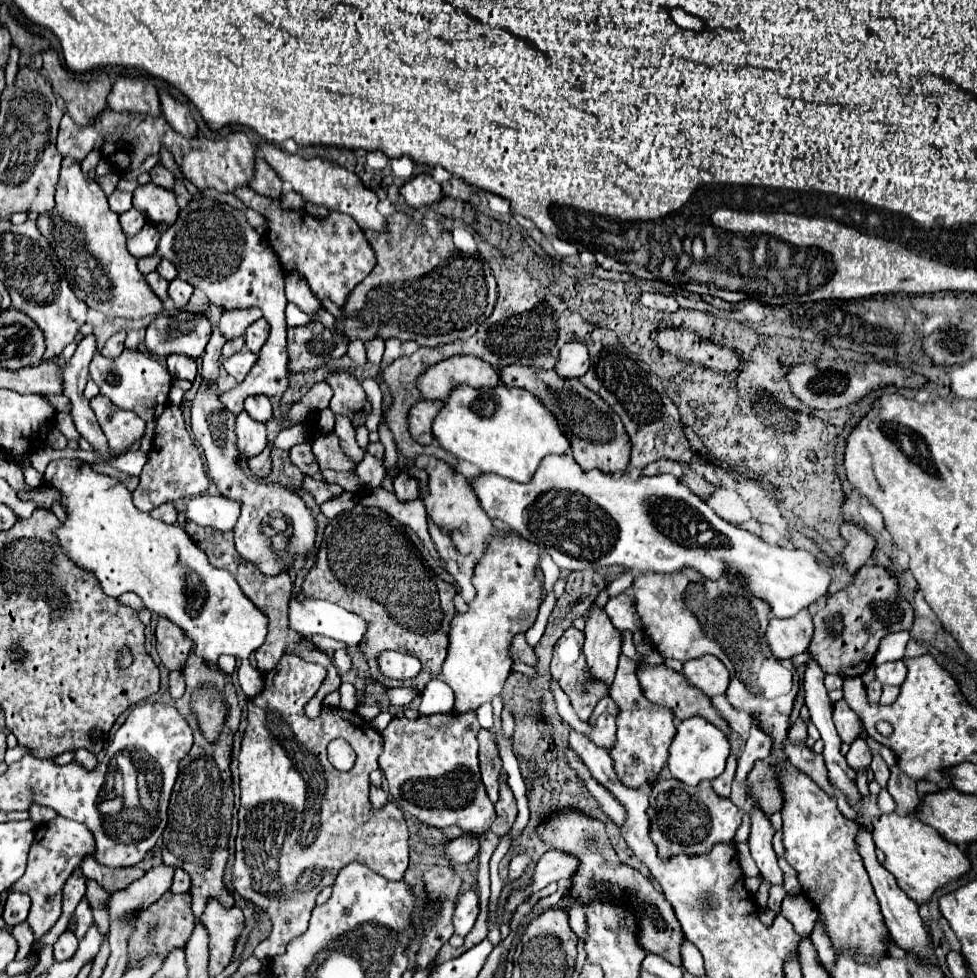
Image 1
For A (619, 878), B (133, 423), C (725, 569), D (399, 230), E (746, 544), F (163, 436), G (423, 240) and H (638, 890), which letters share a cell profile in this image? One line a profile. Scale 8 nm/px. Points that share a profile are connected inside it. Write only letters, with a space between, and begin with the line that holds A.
A H
B
C E
D G
F

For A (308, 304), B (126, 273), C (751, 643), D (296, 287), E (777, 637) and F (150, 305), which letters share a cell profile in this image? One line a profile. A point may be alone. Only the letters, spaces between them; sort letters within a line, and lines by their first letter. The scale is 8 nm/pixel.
A D
B F
C
E

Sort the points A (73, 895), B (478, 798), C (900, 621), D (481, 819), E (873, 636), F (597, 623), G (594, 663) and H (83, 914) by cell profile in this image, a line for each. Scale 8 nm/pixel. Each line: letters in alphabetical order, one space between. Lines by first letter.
A
B D
C E
F G
H

